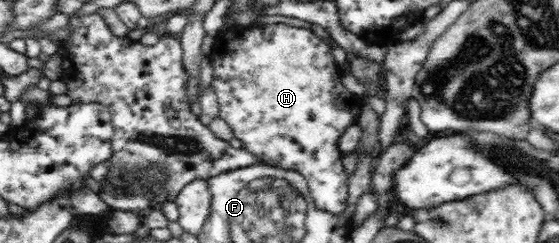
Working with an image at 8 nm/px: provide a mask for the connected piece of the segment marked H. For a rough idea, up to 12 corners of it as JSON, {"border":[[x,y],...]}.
{"border":[[284,23],[221,29],[220,117],[260,160],[346,208],[339,149],[364,99],[330,45]]}

